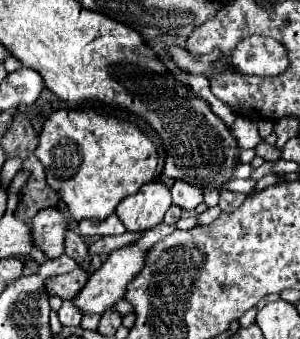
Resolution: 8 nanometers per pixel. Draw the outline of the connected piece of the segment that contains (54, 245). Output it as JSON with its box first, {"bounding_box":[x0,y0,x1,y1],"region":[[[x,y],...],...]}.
{"bounding_box":[33,207,69,259],"region":[[[59,207],[41,209],[33,217],[35,241],[49,259],[55,259],[65,253],[67,229],[69,229],[69,219],[65,217],[63,211],[59,211]]]}

